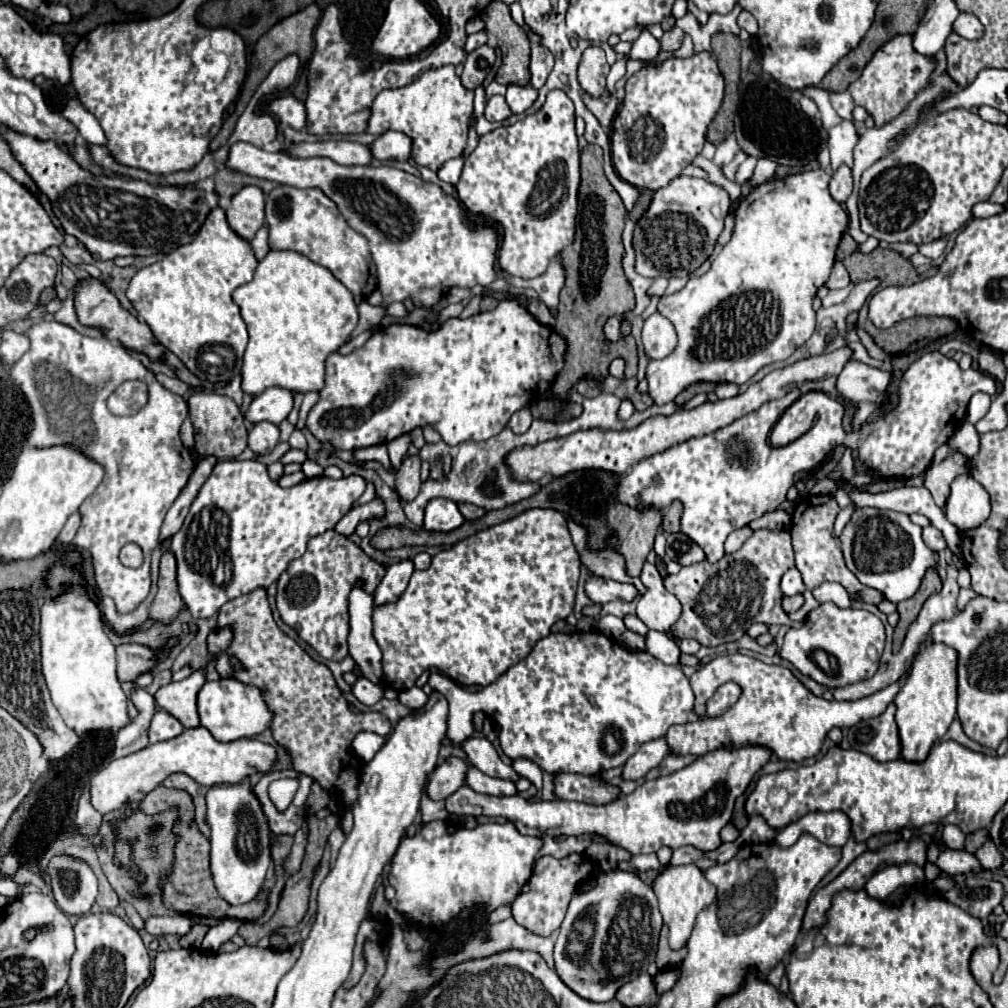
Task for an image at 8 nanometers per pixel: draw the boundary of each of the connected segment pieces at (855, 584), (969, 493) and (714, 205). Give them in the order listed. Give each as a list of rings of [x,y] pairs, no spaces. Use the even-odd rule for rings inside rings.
[[[830,494],[809,495],[796,506],[796,510],[792,514],[794,524],[790,528],[792,546],[794,546],[794,552],[796,552],[796,568],[800,570],[804,586],[808,590],[814,590],[822,582],[840,582],[848,592],[858,592],[860,590],[864,602],[878,604],[878,602],[884,600],[882,592],[866,588],[858,582],[858,578],[844,564],[842,550],[840,550],[840,540],[832,538],[832,534],[830,534],[834,518],[836,518],[838,512],[840,512],[840,508],[838,508],[834,496],[830,496]]]
[[[962,474],[952,482],[952,492],[944,512],[960,530],[980,526],[990,516],[988,492],[970,474]]]
[[[672,178],[668,186],[654,192],[648,210],[636,222],[632,238],[636,252],[636,272],[646,278],[690,276],[714,252],[728,210],[730,200],[726,190],[720,186],[704,178]]]

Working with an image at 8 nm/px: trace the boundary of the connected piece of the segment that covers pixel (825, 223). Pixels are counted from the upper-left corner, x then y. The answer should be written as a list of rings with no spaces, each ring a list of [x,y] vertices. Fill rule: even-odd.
[[[810,170],[810,172],[802,172],[802,174],[794,174],[788,176],[784,180],[770,180],[764,184],[758,184],[748,196],[746,200],[740,202],[740,206],[736,208],[736,226],[734,226],[734,234],[732,240],[722,248],[722,252],[718,254],[718,258],[712,262],[712,268],[700,276],[700,278],[692,278],[680,292],[672,294],[672,296],[662,296],[660,304],[658,304],[658,312],[662,316],[666,316],[678,332],[678,346],[674,348],[674,352],[662,360],[650,360],[646,376],[648,376],[648,386],[650,386],[650,396],[656,404],[666,404],[672,402],[684,388],[688,388],[690,384],[696,382],[734,382],[734,384],[744,384],[748,382],[760,368],[772,364],[772,362],[782,362],[786,360],[798,346],[802,346],[814,332],[814,324],[816,324],[816,312],[812,308],[812,300],[818,292],[818,288],[828,280],[832,264],[834,264],[834,256],[836,256],[836,248],[838,242],[848,226],[848,214],[844,212],[844,208],[830,196],[828,192],[828,182],[830,182],[830,174],[824,170]]]

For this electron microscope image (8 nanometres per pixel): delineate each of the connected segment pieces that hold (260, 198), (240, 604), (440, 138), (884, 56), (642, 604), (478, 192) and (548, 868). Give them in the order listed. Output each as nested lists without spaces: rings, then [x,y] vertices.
[[[244,186],[232,196],[226,218],[238,236],[252,240],[258,228],[264,224],[264,192],[258,186]]]
[[[258,588],[224,604],[218,612],[216,630],[222,630],[226,626],[232,626],[234,638],[230,646],[214,658],[216,672],[222,678],[236,678],[264,690],[266,702],[274,712],[270,730],[276,742],[288,748],[294,770],[298,774],[306,774],[314,778],[322,788],[338,794],[344,808],[342,828],[344,834],[348,834],[352,828],[350,806],[358,796],[356,786],[362,772],[362,762],[354,758],[350,744],[362,730],[390,734],[392,726],[388,718],[378,712],[350,712],[342,692],[334,682],[332,672],[324,664],[314,662],[292,638],[288,638],[276,626],[266,602],[266,590]]]
[[[442,66],[424,72],[416,82],[396,88],[382,90],[370,106],[368,130],[370,134],[382,134],[386,130],[404,132],[412,140],[412,160],[418,166],[438,170],[446,160],[462,156],[468,140],[468,126],[472,116],[474,92],[460,84],[454,66]]]
[[[898,34],[892,40],[888,40],[884,46],[876,50],[874,58],[866,64],[860,78],[848,86],[854,104],[866,108],[866,112],[874,118],[874,124],[878,128],[900,116],[914,100],[914,96],[920,90],[924,90],[932,80],[932,72],[936,68],[936,56],[918,54],[912,42],[914,42],[912,34]]]
[[[644,562],[640,572],[642,582],[646,582],[648,592],[644,592],[636,604],[636,616],[650,628],[658,632],[670,632],[670,626],[680,618],[682,608],[676,596],[672,596],[656,570],[654,564]]]
[[[550,90],[544,106],[534,116],[528,114],[524,120],[518,120],[516,124],[502,126],[480,136],[478,146],[464,162],[456,190],[468,214],[498,224],[500,268],[512,276],[534,278],[546,270],[550,258],[554,258],[564,246],[570,246],[570,242],[574,242],[578,218],[578,182],[580,148],[574,128],[574,104],[570,102],[564,90]]]
[[[568,854],[566,858],[554,858],[554,856],[542,856],[536,860],[528,888],[520,892],[520,896],[512,904],[512,916],[514,920],[538,936],[550,936],[554,930],[560,928],[562,918],[566,916],[570,898],[578,892],[578,886],[582,882],[594,880],[596,874],[596,862],[588,860],[584,854]]]

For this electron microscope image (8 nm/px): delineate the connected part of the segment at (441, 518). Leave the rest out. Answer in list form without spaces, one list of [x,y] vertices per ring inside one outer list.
[[[434,498],[426,506],[424,528],[432,532],[452,532],[464,522],[458,504],[446,498]]]

